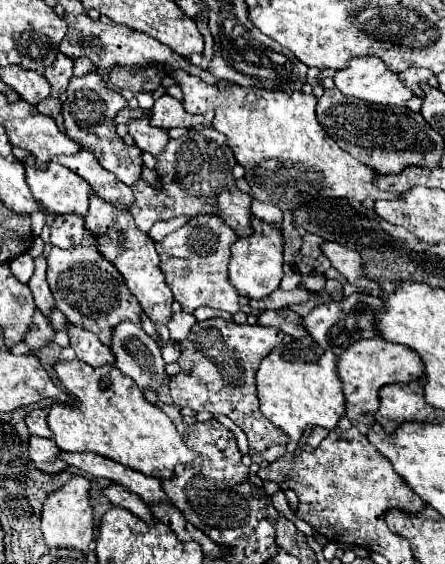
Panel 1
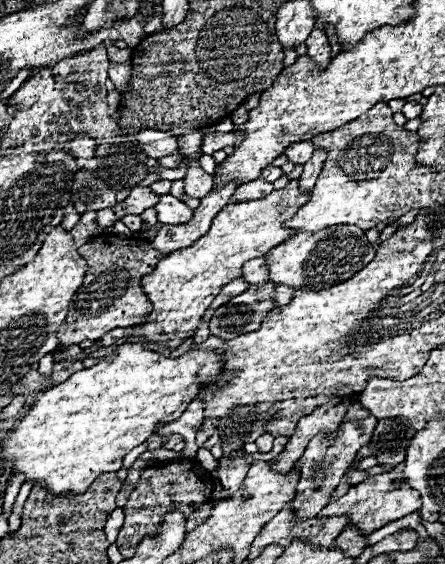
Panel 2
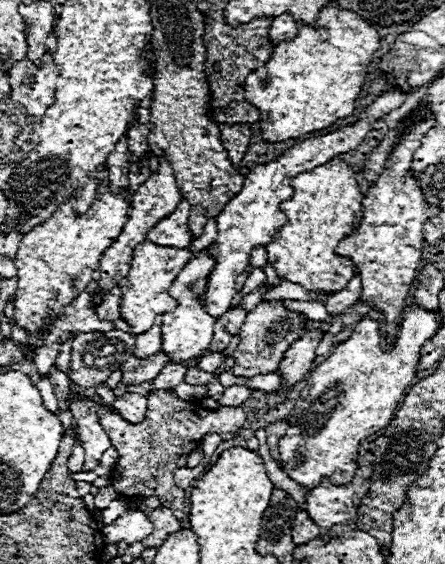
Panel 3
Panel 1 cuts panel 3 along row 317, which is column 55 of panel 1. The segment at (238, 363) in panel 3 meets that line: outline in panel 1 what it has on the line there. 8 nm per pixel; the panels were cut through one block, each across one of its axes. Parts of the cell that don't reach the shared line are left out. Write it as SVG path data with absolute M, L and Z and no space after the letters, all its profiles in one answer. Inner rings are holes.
M54 246L46 260L48 284L56 300L56 308L64 312L70 324L94 332L106 346L110 346L114 326L118 326L118 322L130 320L136 326L142 324L140 318L144 310L140 302L134 298L134 294L130 294L126 282L122 282L122 274L118 274L112 262L102 258L96 246L76 246L70 250Z

